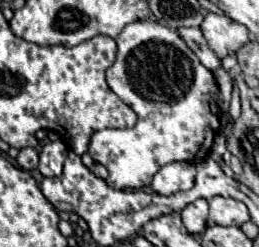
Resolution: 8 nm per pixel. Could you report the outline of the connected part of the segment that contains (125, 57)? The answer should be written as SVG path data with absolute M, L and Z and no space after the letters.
M135 21L127 25L115 41L117 59L113 67L107 69L107 83L111 91L137 113L137 123L131 129L97 131L91 137L89 155L109 171L109 177L105 181L111 189L141 189L151 185L153 175L163 165L173 161L201 161L209 155L215 131L219 129L221 111L213 105L219 89L213 73L201 65L201 61L187 47L181 35L157 21Z

